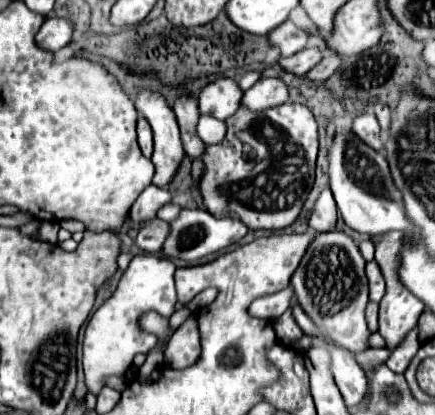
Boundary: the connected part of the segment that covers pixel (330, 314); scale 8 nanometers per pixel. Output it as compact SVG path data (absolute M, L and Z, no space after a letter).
M319 232L309 244L301 264L291 276L291 286L301 308L317 324L327 328L333 338L369 338L365 308L369 302L369 282L365 276L365 260L357 244L343 232Z

